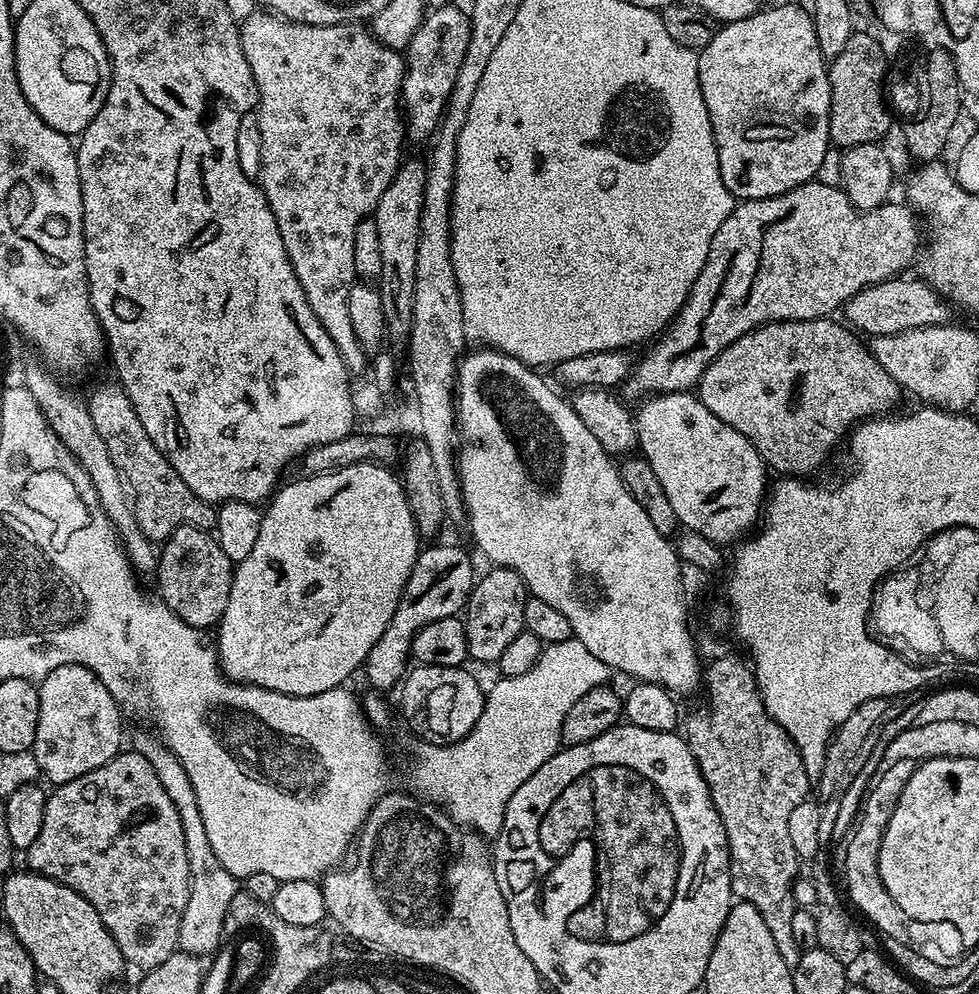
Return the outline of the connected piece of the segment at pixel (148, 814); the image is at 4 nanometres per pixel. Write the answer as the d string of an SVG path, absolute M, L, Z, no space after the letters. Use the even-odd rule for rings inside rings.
M121 750L117 752L110 762L98 766L98 770L90 770L90 774L82 774L82 778L74 778L65 784L57 784L48 792L46 810L42 814L42 830L38 838L34 838L34 846L26 849L28 856L27 867L31 871L48 876L52 880L57 880L60 884L65 884L70 890L74 890L94 910L98 910L98 918L110 930L110 934L118 942L120 952L129 965L137 964L140 970L147 970L166 962L173 952L177 951L180 942L180 927L182 926L182 916L186 910L186 904L190 902L190 888L192 879L190 878L190 862L186 852L186 834L182 834L182 818L178 818L178 810L174 810L174 802L170 802L170 794L166 794L166 786L158 782L158 774L154 774L154 766L142 753L135 750Z

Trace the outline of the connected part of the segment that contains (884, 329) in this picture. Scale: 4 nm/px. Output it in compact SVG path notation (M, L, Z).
M893 278L884 280L881 284L870 284L863 288L844 303L842 315L845 318L843 319L857 333L868 338L949 323L950 305L948 301L940 297L922 278L904 279Z

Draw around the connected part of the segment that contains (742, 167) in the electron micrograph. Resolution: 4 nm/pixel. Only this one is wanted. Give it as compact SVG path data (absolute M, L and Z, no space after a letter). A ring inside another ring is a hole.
M780 4L777 8L767 8L768 7L765 7L763 10L755 12L750 18L742 18L738 22L730 22L729 24L717 27L717 30L710 38L708 45L706 45L705 48L699 49L698 52L700 58L700 61L698 62L698 82L702 86L702 102L706 102L706 110L710 116L710 126L712 127L714 142L716 143L716 149L718 150L718 162L720 163L722 182L726 182L726 186L732 191L733 197L740 202L745 200L761 200L762 198L777 196L783 192L792 192L795 188L800 188L803 184L815 181L817 179L819 166L822 165L822 158L825 157L826 152L830 147L830 141L828 139L828 119L830 118L830 78L828 77L828 64L824 59L822 50L818 46L818 34L816 33L816 27L812 21L811 11L804 10L804 12L799 12L800 8L796 4Z

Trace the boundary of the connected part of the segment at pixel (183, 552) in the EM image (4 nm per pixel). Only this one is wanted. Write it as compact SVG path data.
M183 524L163 541L154 577L160 587L159 599L164 601L164 605L178 614L182 622L207 630L215 629L224 616L226 602L230 602L233 571L234 561L222 554L222 546L211 531Z

